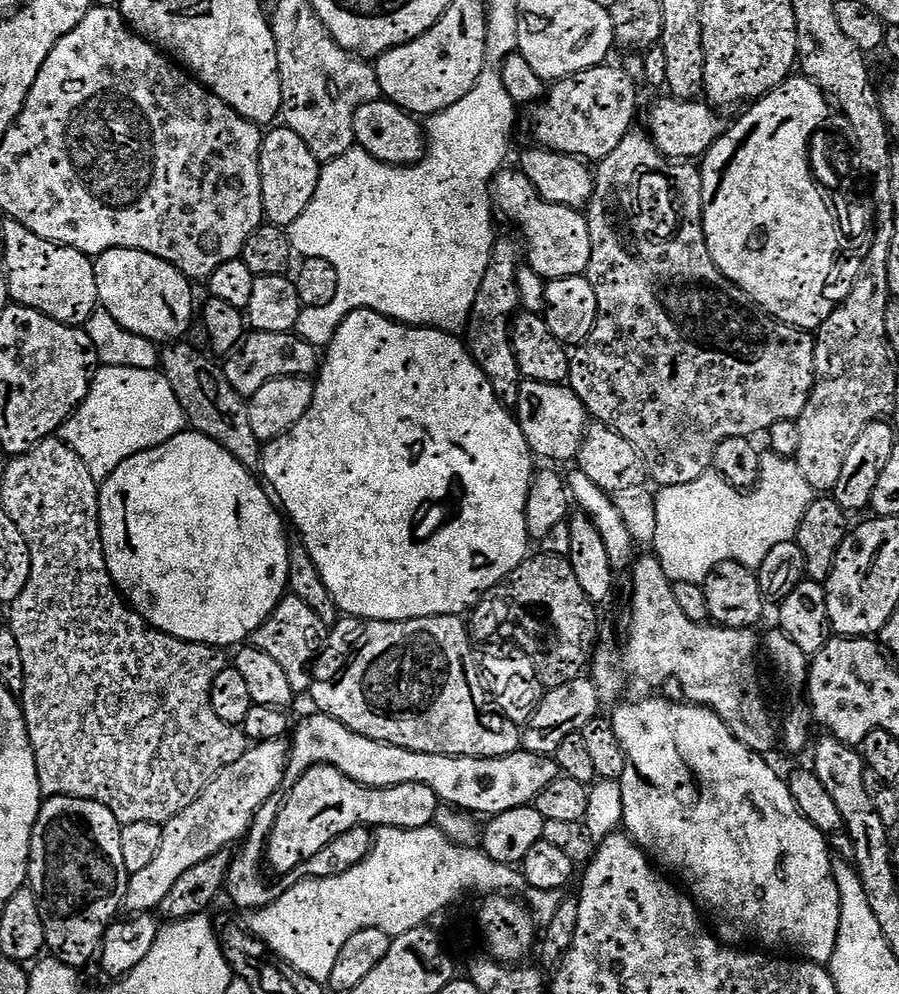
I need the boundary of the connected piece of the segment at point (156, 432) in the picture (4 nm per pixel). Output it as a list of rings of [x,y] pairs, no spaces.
[[[101,367],[93,375],[92,387],[86,401],[88,412],[81,411],[79,413],[81,416],[75,417],[76,425],[73,426],[72,433],[66,436],[67,443],[71,444],[74,451],[93,470],[116,468],[123,460],[128,460],[131,456],[138,455],[139,452],[148,452],[151,448],[158,447],[159,444],[167,445],[187,429],[184,427],[188,424],[189,413],[186,408],[186,413],[184,413],[184,408],[180,405],[181,393],[177,389],[177,393],[172,389],[173,381],[167,375],[165,375],[166,377],[159,376],[159,371],[151,368],[116,367],[120,368],[102,369],[103,367]]]

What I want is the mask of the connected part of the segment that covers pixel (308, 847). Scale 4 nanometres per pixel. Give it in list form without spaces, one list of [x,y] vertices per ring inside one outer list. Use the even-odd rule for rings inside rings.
[[[312,766],[301,778],[300,785],[293,790],[292,797],[285,802],[284,809],[277,814],[272,833],[267,833],[267,867],[272,867],[276,872],[288,872],[295,864],[303,865],[314,858],[314,854],[318,854],[340,836],[355,831],[350,814],[350,804],[354,800],[351,792],[359,793],[361,788],[360,782],[349,780],[339,768]]]

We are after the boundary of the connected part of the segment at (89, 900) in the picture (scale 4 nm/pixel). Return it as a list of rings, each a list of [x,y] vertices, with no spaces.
[[[63,795],[49,796],[41,803],[32,831],[28,880],[44,900],[56,904],[65,940],[63,959],[80,970],[97,955],[105,932],[117,919],[115,908],[125,903],[130,873],[122,858],[120,817],[96,798],[76,798],[65,808],[64,801]]]

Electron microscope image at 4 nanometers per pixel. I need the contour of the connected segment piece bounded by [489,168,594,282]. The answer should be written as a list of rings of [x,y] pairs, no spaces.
[[[503,168],[497,172],[489,188],[492,207],[519,226],[528,246],[528,262],[543,281],[560,280],[587,271],[592,260],[592,239],[589,219],[579,209],[544,200],[522,170]]]

